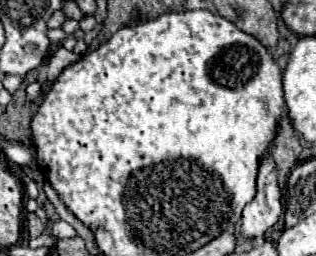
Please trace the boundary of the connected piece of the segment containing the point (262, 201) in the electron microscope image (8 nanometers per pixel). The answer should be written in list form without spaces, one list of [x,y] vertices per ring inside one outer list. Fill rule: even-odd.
[[[263,158],[257,176],[257,194],[243,208],[241,234],[245,238],[263,238],[283,214],[281,190],[277,186],[277,168],[271,158]]]

